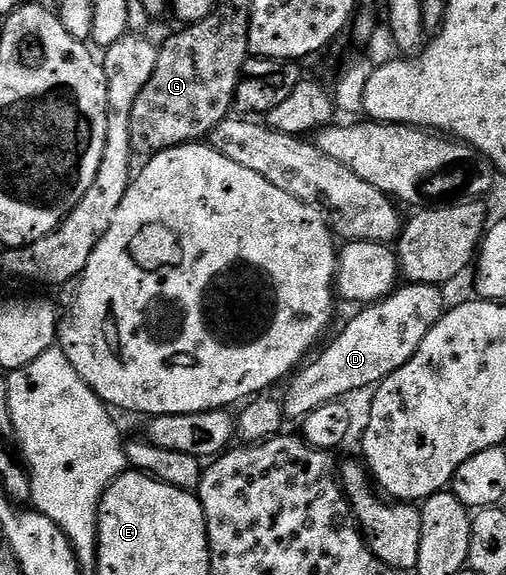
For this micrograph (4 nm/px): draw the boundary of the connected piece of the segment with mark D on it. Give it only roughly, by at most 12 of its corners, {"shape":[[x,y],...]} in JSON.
{"shape":[[405,284],[292,375],[286,419],[368,391],[415,356],[442,291]]}

